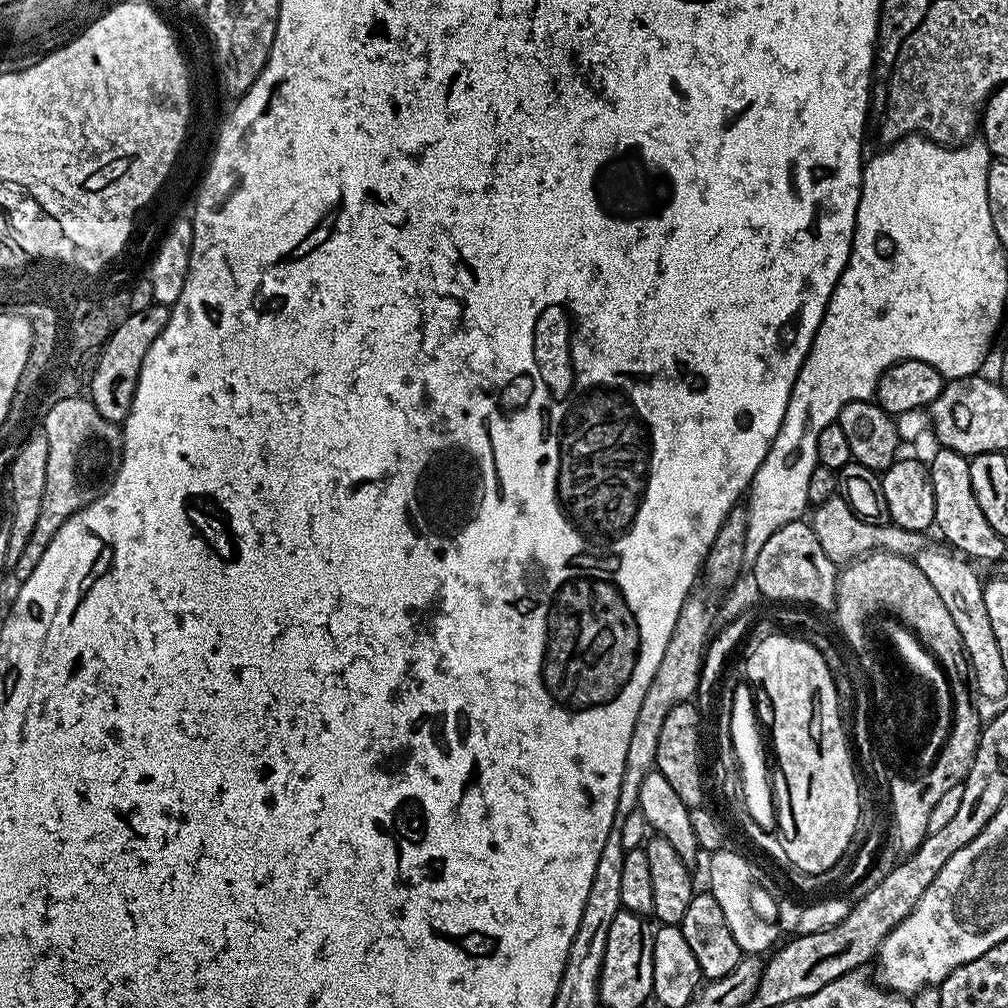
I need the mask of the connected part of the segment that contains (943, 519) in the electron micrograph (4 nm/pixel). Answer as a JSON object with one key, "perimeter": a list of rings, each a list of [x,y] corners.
{"perimeter":[[[941,447],[932,453],[930,471],[934,486],[934,506],[936,507],[935,527],[940,528],[941,534],[949,540],[947,543],[957,553],[963,554],[973,561],[1003,561],[1006,540],[994,532],[993,527],[986,522],[981,507],[978,506],[974,489],[971,486],[969,457],[956,453],[952,449]]]}

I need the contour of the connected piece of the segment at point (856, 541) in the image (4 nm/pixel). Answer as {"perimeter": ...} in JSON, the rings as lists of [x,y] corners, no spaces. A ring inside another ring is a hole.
{"perimeter":[[[840,494],[831,496],[826,502],[815,505],[811,512],[810,523],[814,534],[818,534],[818,542],[822,542],[822,550],[826,550],[828,557],[837,562],[843,562],[843,560],[852,562],[877,550],[912,558],[923,552],[926,547],[925,533],[902,530],[891,522],[884,525],[870,525],[849,507],[848,501]]]}

